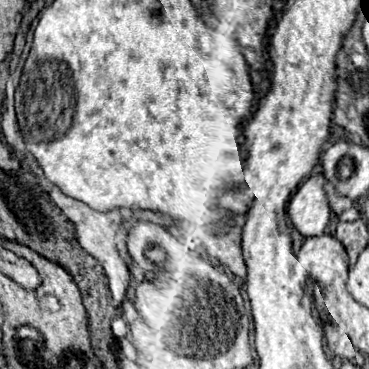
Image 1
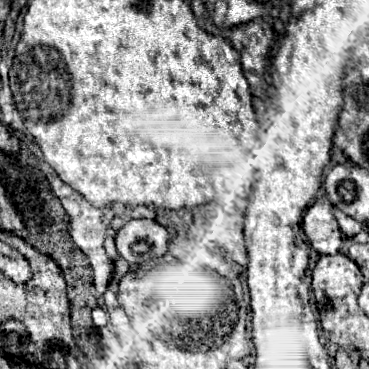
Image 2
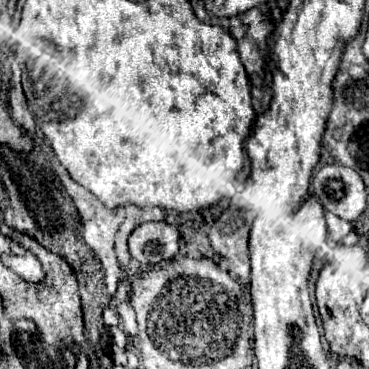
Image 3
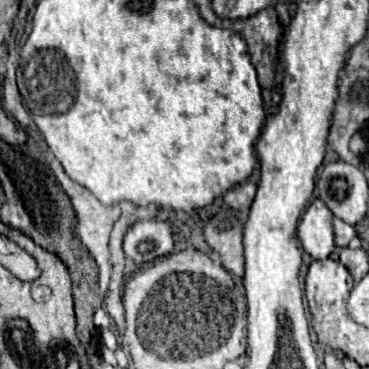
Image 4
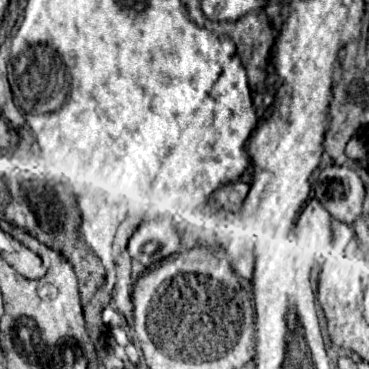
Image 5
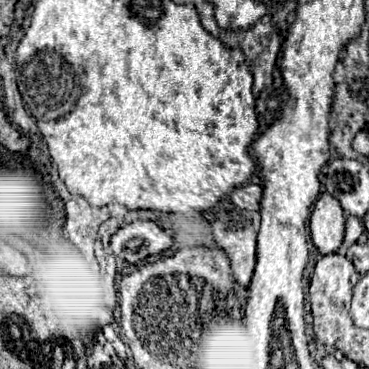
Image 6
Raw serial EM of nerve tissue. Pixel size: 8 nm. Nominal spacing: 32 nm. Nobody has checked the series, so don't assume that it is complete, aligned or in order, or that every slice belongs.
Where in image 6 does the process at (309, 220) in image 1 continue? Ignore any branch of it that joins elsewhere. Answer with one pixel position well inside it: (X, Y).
(328, 222)

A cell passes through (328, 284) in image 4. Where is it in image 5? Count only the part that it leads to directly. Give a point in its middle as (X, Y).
(343, 282)

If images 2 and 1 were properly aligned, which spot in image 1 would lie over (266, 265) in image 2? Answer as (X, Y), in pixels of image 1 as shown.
(266, 276)

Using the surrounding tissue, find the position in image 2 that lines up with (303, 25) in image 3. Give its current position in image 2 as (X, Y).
(306, 37)

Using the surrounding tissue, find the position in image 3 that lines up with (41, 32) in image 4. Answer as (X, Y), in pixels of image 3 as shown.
(31, 22)

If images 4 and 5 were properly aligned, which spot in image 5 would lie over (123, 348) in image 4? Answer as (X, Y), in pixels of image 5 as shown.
(134, 344)

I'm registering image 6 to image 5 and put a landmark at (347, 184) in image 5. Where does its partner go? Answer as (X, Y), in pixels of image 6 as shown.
(356, 179)

